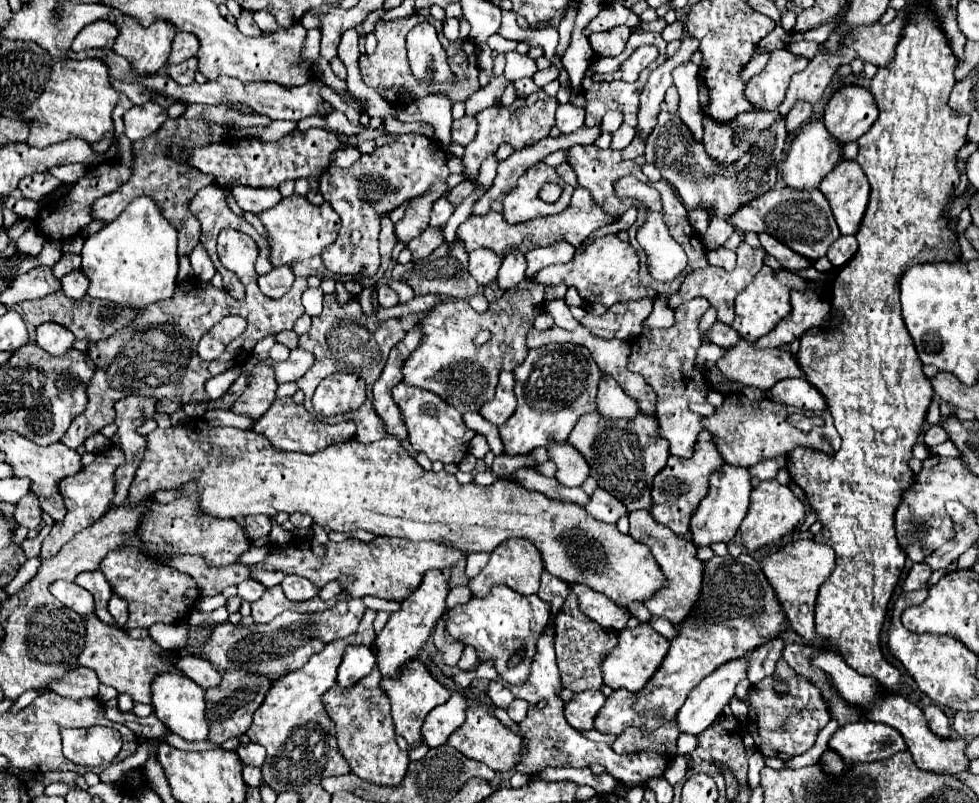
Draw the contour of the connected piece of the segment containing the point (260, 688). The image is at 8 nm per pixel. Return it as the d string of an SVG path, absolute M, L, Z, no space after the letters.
M227 670L223 672L223 680L221 686L217 688L209 688L205 692L205 700L207 700L207 710L205 716L209 718L211 724L211 732L209 732L209 740L223 744L225 740L233 738L233 736L241 736L247 732L247 728L251 726L253 720L253 712L261 706L267 690L271 688L269 678L261 676L257 678L257 674L241 674L241 670Z

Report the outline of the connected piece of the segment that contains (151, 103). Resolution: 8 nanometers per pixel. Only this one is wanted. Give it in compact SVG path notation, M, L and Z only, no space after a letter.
M147 100L141 106L133 106L131 110L125 112L125 136L135 142L143 140L159 130L159 126L169 118L167 108L157 104L155 100Z

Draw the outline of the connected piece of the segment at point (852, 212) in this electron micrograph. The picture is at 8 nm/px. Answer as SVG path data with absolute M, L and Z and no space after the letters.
M841 160L821 180L819 190L829 200L841 234L855 234L869 200L869 182L861 166L855 160Z

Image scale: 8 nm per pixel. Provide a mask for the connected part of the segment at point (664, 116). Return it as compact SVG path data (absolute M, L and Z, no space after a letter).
M661 112L657 116L657 126L651 130L647 138L645 160L649 164L657 164L663 180L675 186L687 210L697 210L697 208L705 210L709 218L717 216L715 222L719 224L719 216L723 222L727 222L727 218L735 214L741 206L745 206L745 202L773 190L777 178L777 162L783 156L785 138L787 138L785 120L781 120L777 122L777 126L773 126L773 130L765 130L765 134L761 134L757 146L753 146L749 154L743 154L737 162L729 166L719 166L715 158L707 156L703 142L697 142L693 138L691 130L685 126L679 114Z

